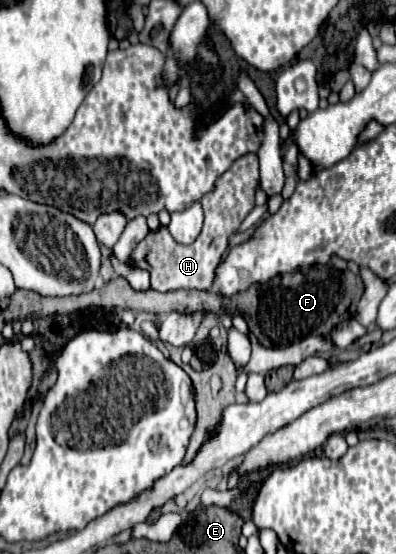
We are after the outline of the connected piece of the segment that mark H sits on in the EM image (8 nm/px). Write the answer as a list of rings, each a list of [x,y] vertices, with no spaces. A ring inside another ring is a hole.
[[[246,154],[238,160],[232,162],[232,166],[216,180],[214,190],[204,194],[202,204],[204,204],[204,230],[196,238],[192,246],[178,244],[170,232],[162,226],[156,232],[150,232],[134,250],[130,264],[140,266],[150,272],[152,276],[152,288],[160,292],[168,290],[210,290],[212,288],[212,278],[214,270],[224,256],[228,248],[228,236],[238,230],[242,220],[248,216],[248,212],[254,206],[254,190],[258,186],[260,172],[258,172],[258,156],[256,154]]]

